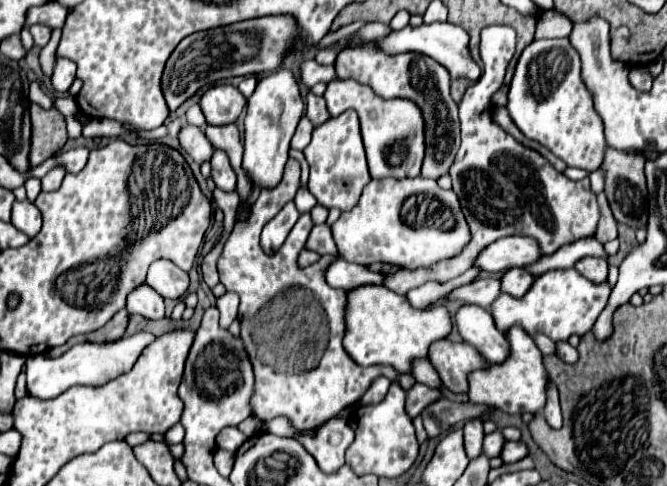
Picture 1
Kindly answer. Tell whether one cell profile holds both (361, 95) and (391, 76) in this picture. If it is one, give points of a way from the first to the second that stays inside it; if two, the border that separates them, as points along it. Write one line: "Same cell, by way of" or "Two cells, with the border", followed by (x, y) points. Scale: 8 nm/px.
Two cells, with the border (339, 79), (354, 79), (354, 81), (358, 81), (362, 85), (371, 87), (374, 93), (383, 98), (401, 97), (408, 99)

